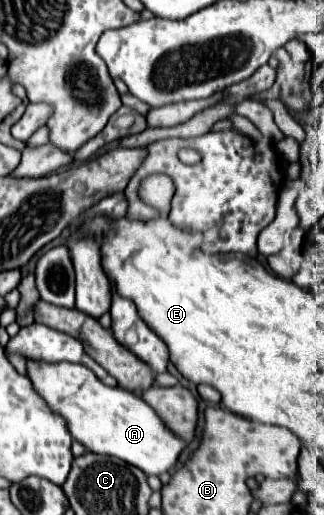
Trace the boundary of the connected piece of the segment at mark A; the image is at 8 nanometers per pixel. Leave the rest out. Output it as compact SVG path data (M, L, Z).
M26 361L26 375L32 387L46 405L64 417L72 437L86 447L86 451L112 455L130 465L136 465L146 475L160 475L170 471L186 443L164 427L160 417L132 391L120 387L106 387L88 367L78 363L40 363Z

